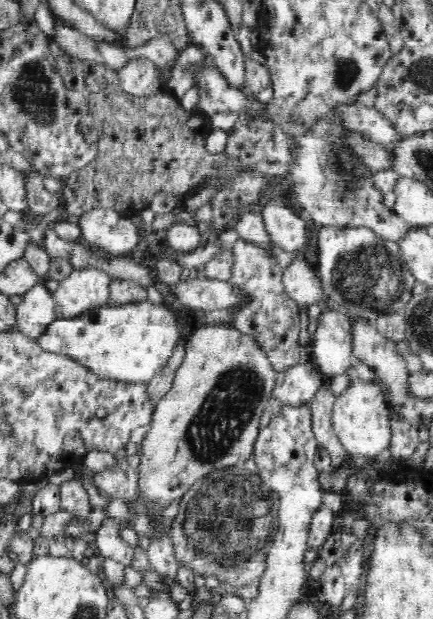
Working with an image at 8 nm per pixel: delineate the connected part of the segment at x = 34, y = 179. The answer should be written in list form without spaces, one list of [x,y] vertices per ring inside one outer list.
[[[30,175],[30,179],[25,179],[25,190],[27,195],[27,210],[34,217],[48,215],[52,209],[62,209],[60,195],[46,190],[43,183],[43,176]]]

